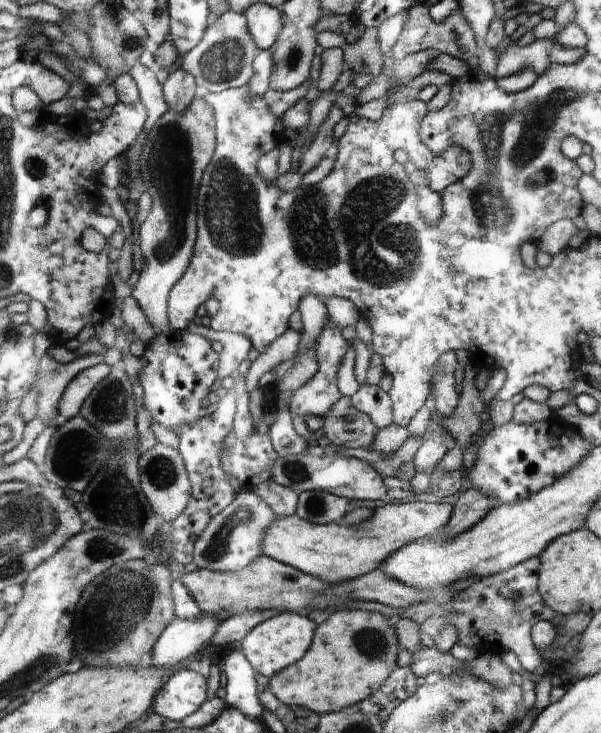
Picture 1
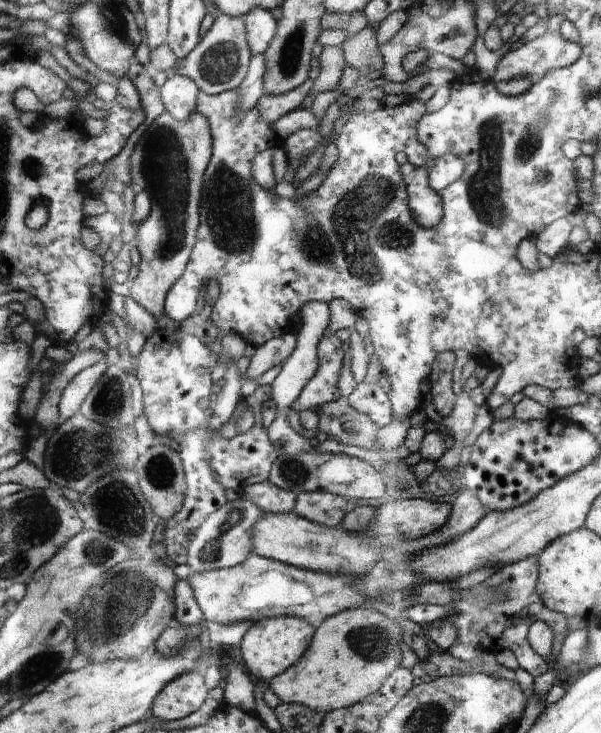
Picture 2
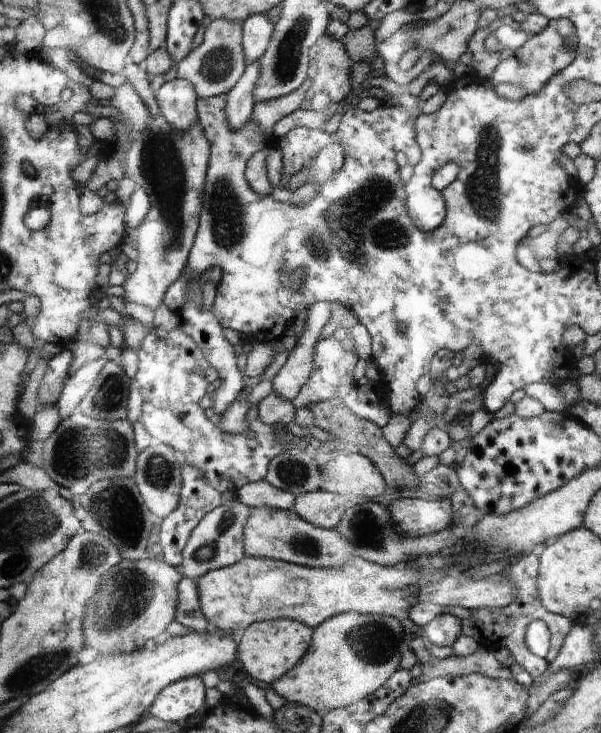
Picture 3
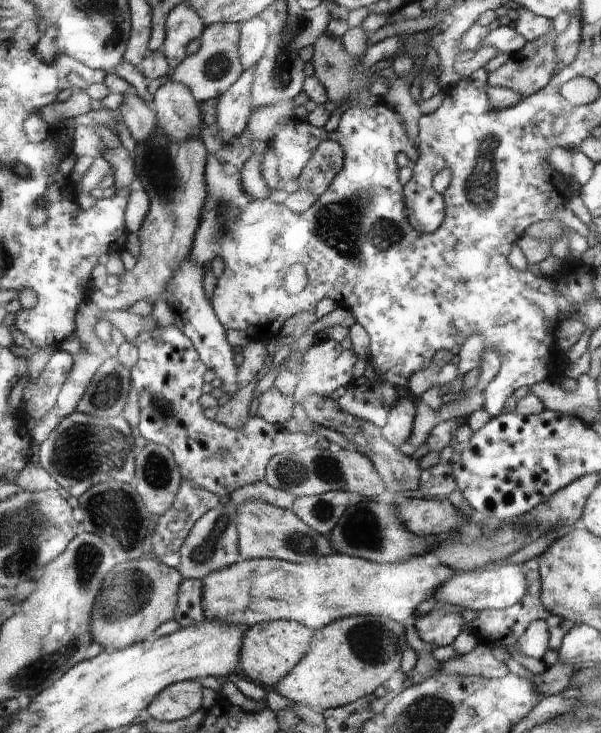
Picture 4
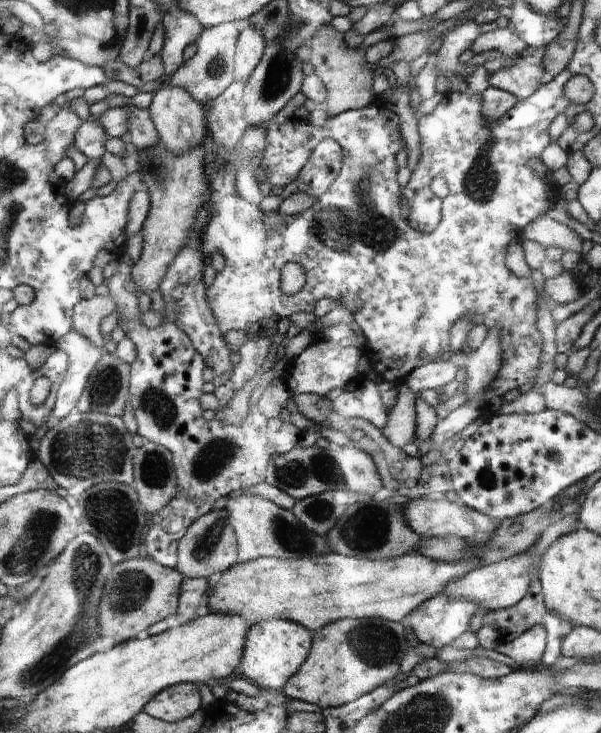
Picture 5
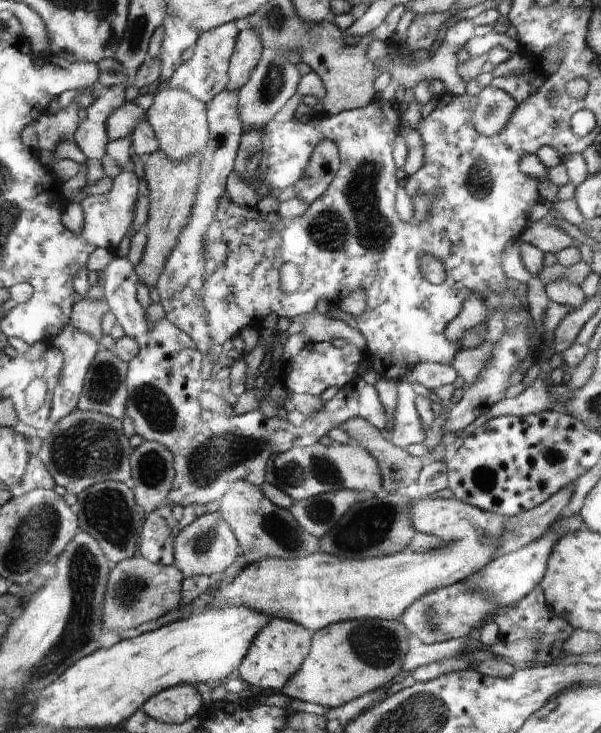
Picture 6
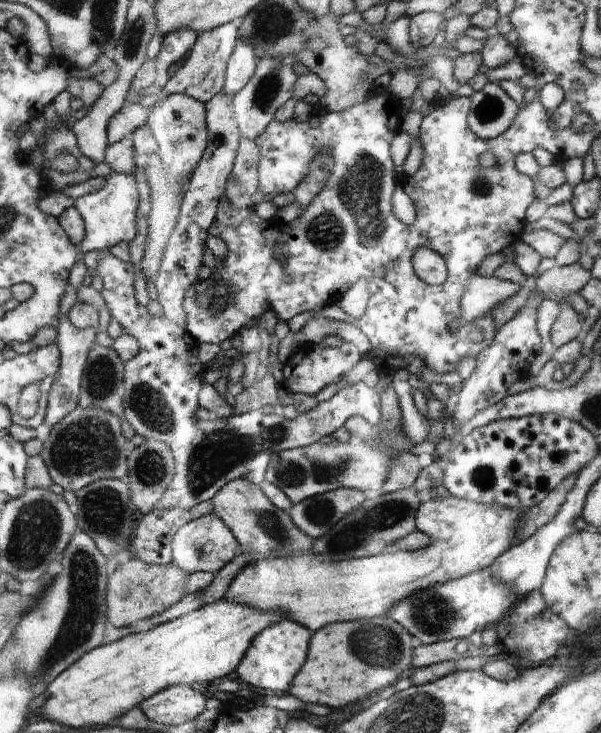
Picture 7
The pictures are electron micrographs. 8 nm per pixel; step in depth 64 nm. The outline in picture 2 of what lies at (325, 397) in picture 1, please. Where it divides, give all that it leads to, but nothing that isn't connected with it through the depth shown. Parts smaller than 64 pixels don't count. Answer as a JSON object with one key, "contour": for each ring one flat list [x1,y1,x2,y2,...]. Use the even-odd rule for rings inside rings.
{"contour":[[335,334,324,335,317,346,318,370,304,386,291,408,298,414,302,410,318,411,340,398,339,376,343,367,344,352]]}

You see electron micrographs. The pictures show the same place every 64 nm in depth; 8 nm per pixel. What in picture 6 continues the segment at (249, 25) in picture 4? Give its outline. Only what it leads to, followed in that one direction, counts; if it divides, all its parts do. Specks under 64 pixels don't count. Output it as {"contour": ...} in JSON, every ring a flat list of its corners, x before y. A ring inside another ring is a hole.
{"contour":[[244,28,237,37,236,50,229,62,230,90,239,91,250,78,251,72,258,64,263,46,252,29]]}

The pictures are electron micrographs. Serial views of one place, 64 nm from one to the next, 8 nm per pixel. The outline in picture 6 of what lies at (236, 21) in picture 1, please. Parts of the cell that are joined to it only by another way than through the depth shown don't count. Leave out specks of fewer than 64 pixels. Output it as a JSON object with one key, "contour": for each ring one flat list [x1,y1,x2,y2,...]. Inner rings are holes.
{"contour":[[234,21,212,29,200,32,198,40,195,42,194,55,187,61,183,61,180,68,169,81,170,89,185,90,193,95,200,102,212,101,217,94,224,92,229,84,229,62,236,50,237,37,240,31]]}

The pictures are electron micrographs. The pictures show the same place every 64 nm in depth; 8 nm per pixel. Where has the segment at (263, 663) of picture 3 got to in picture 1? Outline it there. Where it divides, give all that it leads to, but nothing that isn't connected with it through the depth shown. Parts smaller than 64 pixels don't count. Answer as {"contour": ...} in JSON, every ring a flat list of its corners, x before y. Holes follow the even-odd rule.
{"contour":[[282,612,251,628,242,639,242,652,256,672,266,678,280,673,288,665,298,662,312,644,316,636,317,624,300,613]]}

